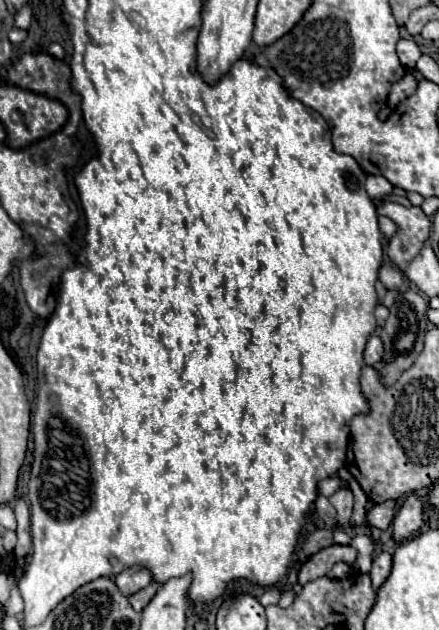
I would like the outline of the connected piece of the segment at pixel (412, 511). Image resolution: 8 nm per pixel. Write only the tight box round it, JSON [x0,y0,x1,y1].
[393,493,423,541]

